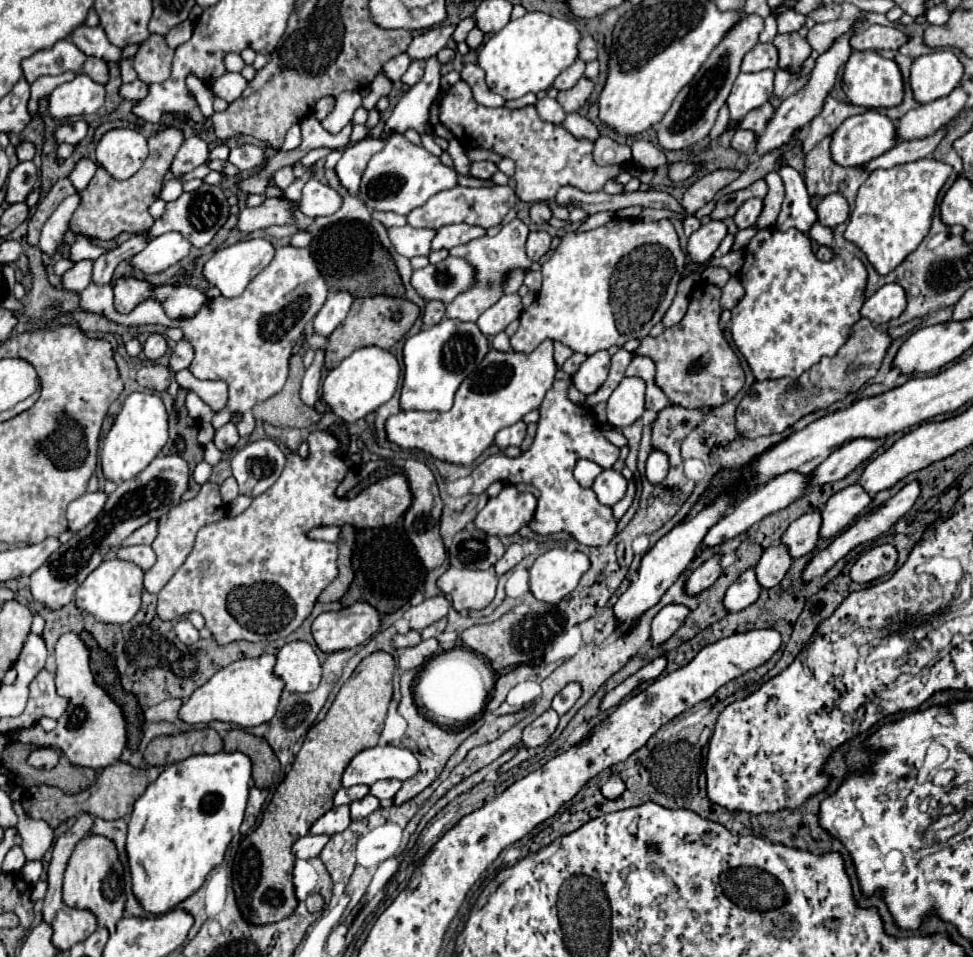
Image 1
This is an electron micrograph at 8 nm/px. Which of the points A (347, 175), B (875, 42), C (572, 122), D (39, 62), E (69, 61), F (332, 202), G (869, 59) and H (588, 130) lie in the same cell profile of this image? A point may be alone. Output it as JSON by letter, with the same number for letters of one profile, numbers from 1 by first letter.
{"A":1,"B":2,"C":3,"D":4,"E":4,"F":5,"G":6,"H":3}

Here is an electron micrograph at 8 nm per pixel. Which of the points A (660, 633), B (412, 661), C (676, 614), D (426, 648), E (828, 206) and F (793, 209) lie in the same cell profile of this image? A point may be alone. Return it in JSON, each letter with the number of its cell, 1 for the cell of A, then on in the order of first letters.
{"A":1,"B":2,"C":1,"D":2,"E":3,"F":4}

